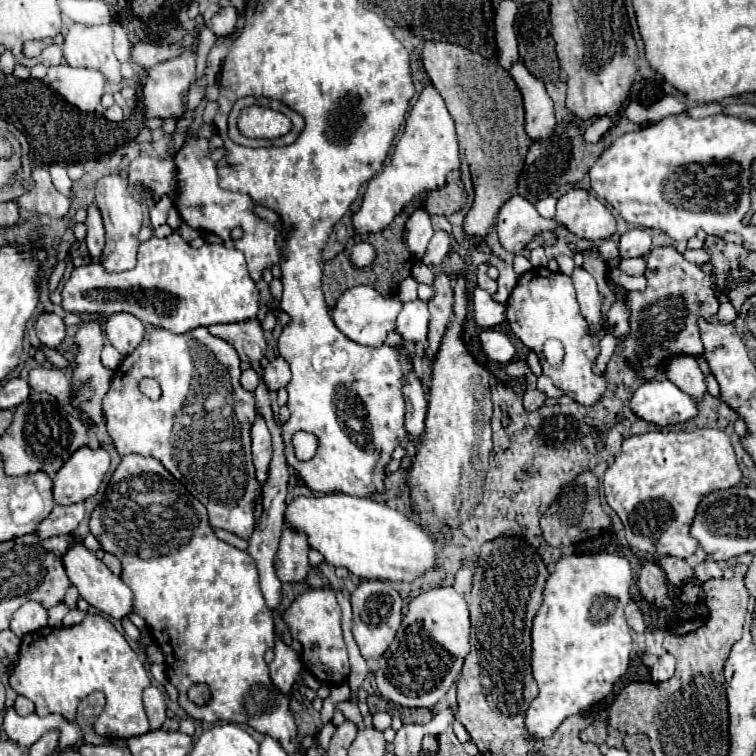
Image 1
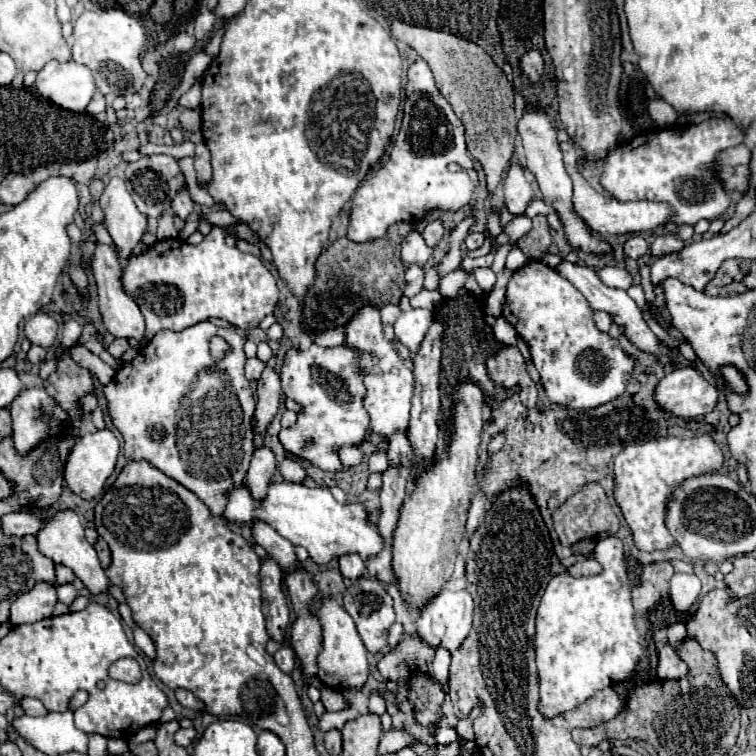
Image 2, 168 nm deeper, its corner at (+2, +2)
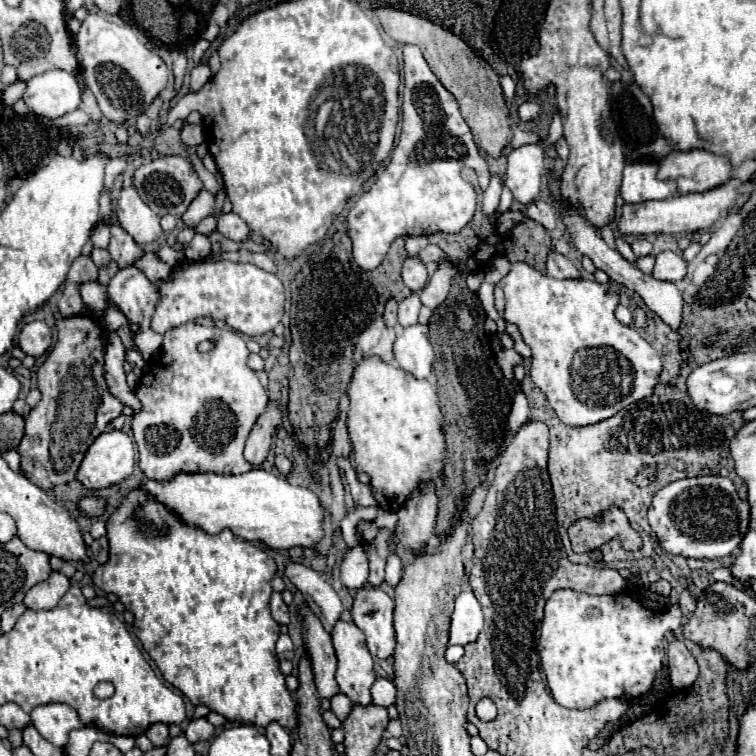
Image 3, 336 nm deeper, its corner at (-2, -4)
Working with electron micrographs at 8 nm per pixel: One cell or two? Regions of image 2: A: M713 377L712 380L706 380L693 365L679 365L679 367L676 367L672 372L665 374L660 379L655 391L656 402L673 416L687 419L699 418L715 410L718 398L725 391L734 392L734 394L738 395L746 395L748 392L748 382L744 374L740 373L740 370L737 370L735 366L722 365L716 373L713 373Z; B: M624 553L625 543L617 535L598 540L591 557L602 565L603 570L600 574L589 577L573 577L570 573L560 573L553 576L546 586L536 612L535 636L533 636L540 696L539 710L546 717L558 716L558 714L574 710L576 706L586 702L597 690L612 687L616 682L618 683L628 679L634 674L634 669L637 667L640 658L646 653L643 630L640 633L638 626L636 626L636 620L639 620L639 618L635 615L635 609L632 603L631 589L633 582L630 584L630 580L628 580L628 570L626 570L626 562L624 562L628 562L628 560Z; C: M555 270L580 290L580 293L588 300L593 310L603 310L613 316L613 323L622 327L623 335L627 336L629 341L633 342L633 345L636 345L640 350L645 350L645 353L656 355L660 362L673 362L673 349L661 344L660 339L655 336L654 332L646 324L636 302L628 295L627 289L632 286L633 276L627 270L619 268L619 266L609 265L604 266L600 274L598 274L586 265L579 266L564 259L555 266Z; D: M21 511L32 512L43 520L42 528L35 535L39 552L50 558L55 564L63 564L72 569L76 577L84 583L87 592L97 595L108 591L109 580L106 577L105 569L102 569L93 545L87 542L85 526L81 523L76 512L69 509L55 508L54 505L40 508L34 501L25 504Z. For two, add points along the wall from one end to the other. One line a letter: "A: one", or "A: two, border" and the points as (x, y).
A: one
B: one
C: two, border (600, 274), (600, 280), (606, 285), (626, 289)
D: one

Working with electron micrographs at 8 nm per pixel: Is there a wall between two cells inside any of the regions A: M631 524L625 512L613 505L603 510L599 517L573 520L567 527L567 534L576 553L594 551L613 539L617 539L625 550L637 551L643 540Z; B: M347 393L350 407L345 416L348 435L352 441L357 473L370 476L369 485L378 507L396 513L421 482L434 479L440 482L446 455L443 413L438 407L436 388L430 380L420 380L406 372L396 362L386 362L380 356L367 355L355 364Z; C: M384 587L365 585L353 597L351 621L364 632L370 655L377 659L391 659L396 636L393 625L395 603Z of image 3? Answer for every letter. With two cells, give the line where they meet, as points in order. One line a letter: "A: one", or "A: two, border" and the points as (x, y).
A: one
B: one
C: one

